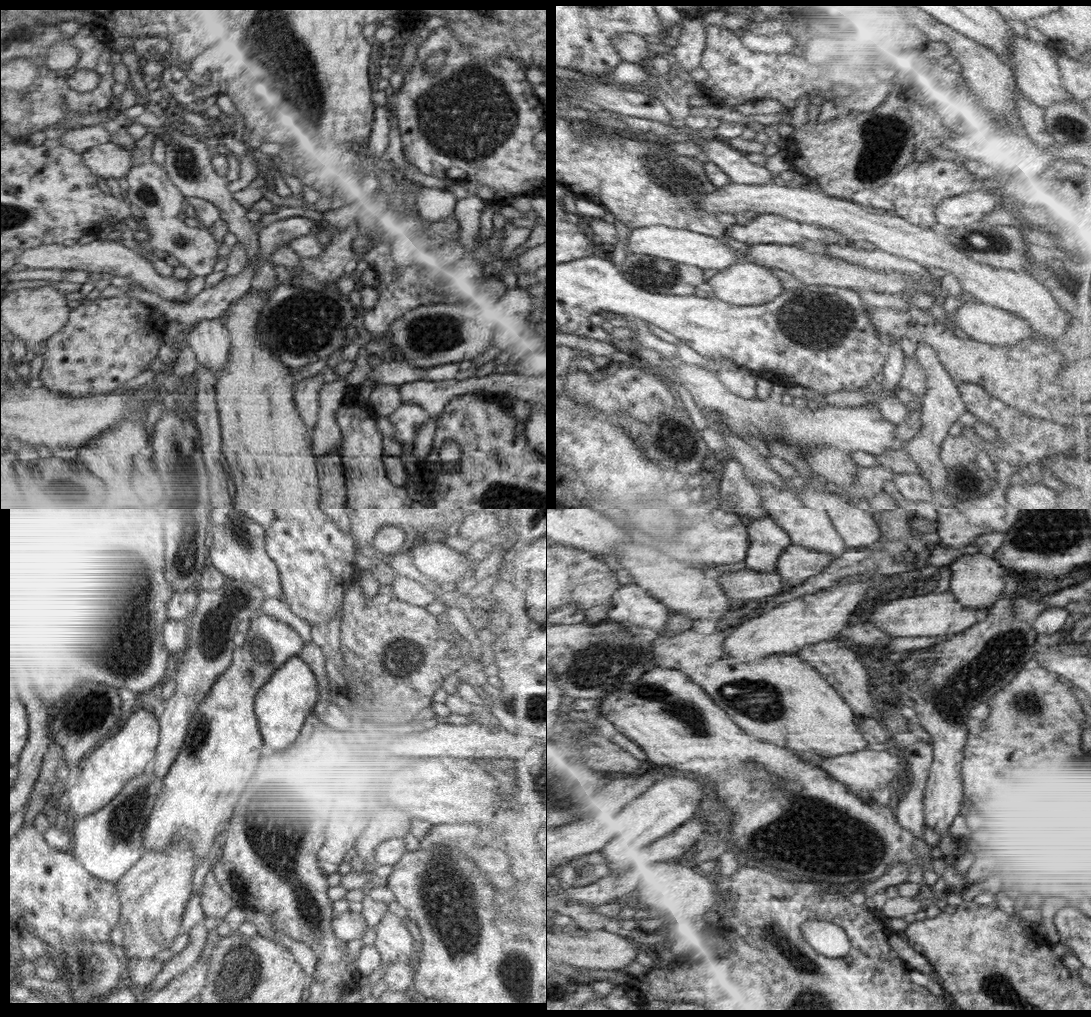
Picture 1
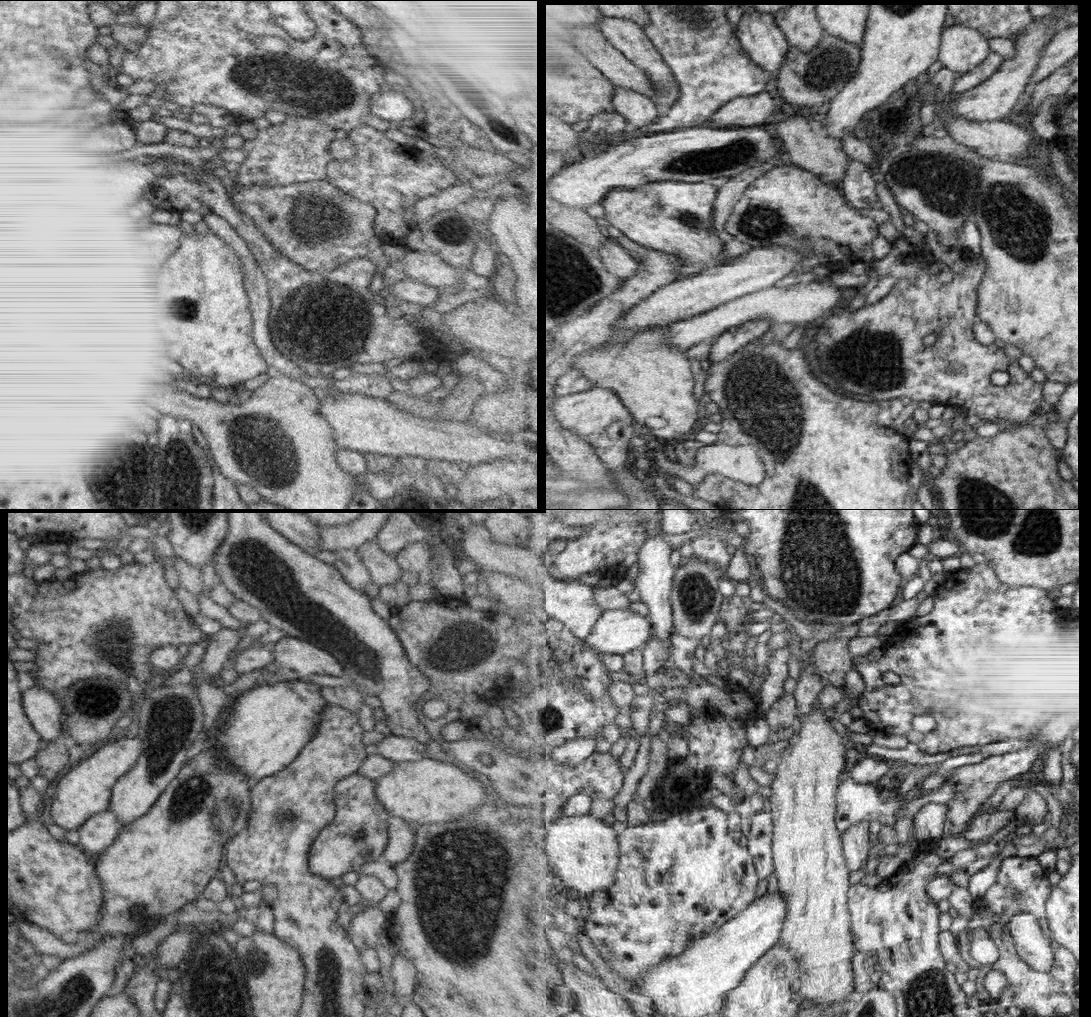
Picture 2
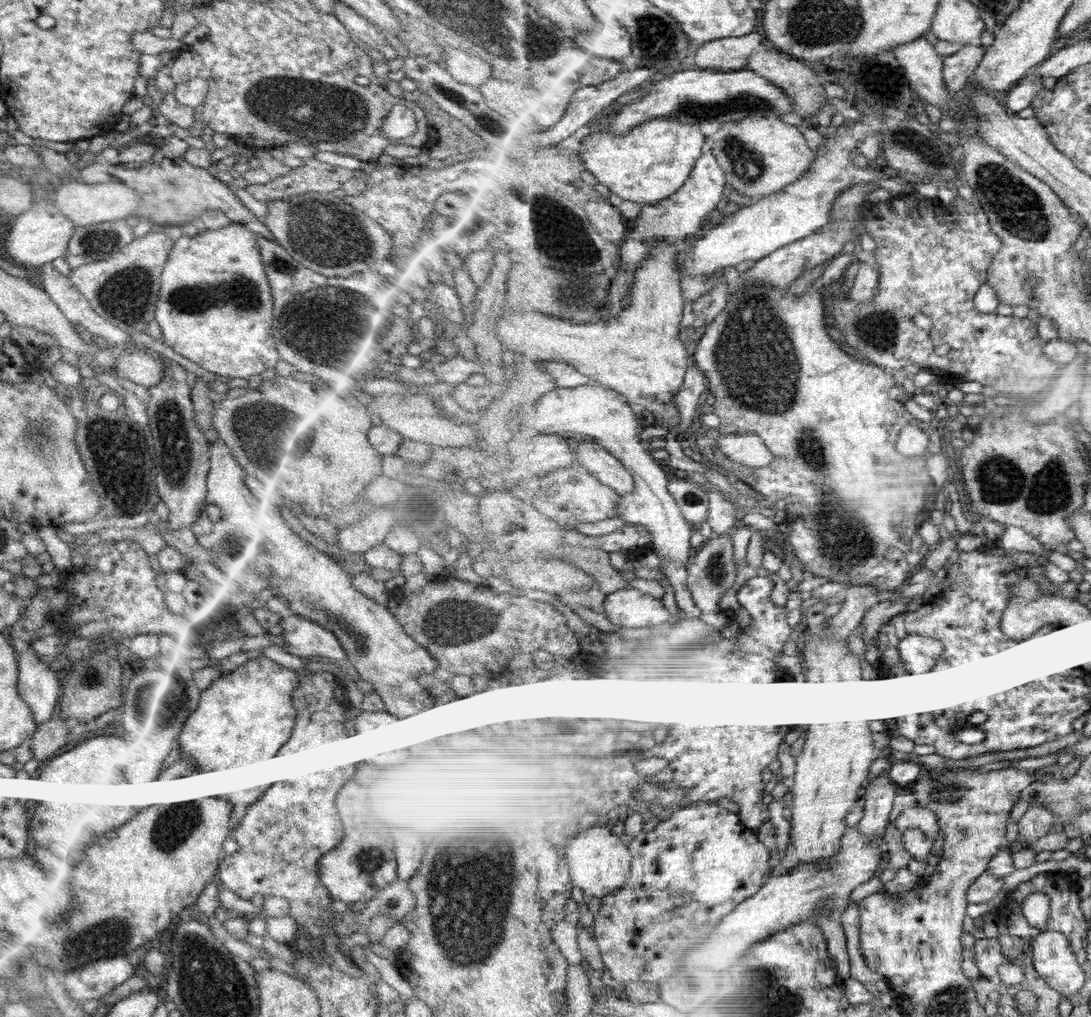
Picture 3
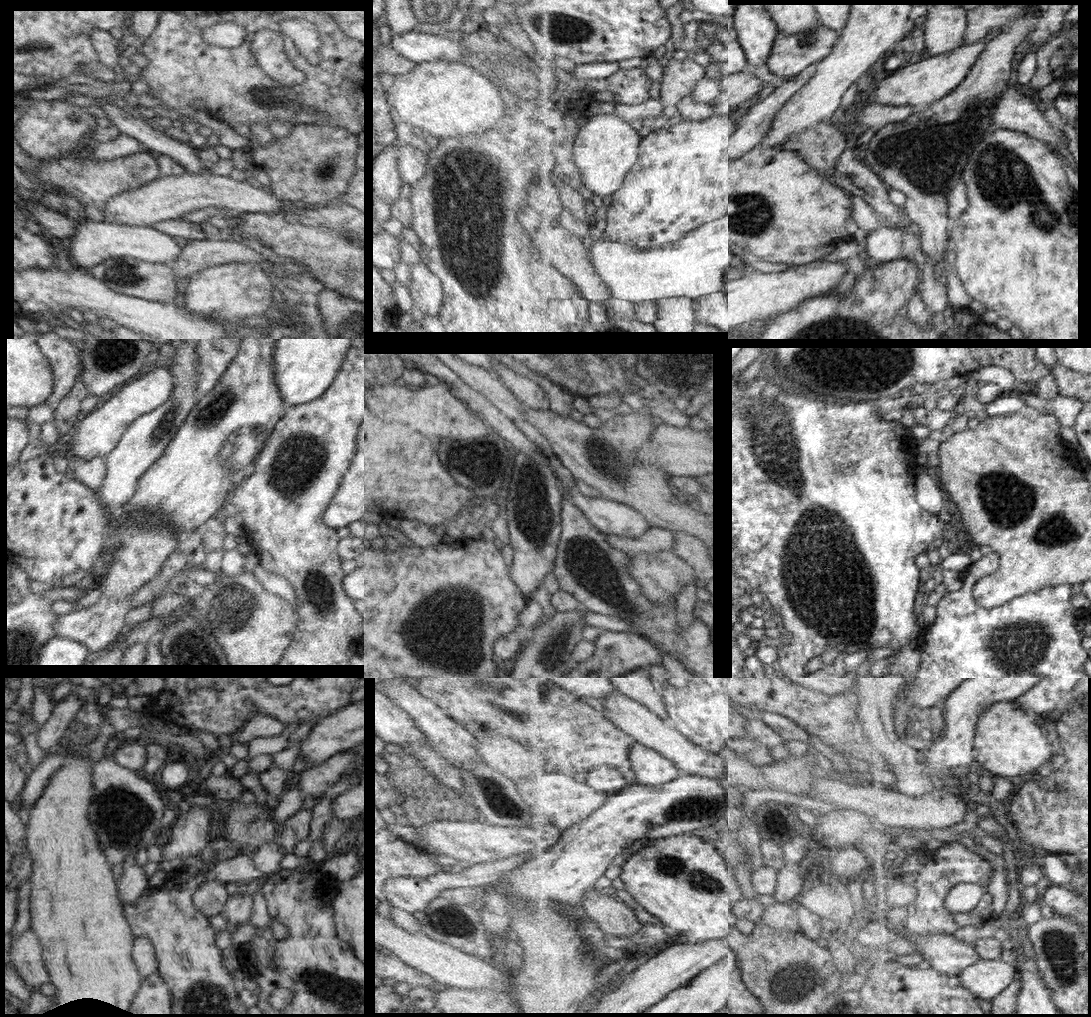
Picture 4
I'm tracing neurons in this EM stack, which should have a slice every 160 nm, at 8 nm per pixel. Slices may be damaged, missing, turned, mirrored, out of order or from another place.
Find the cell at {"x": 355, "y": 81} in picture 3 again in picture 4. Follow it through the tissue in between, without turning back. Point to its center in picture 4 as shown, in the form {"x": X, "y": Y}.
{"x": 181, "y": 69}

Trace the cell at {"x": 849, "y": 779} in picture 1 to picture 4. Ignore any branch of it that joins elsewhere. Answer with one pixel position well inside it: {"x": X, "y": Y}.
{"x": 728, "y": 306}

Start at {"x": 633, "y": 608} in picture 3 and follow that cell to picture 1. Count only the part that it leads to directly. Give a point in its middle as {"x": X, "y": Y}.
{"x": 109, "y": 161}

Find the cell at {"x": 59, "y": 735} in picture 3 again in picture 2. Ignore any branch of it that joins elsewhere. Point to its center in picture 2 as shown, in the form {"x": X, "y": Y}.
{"x": 52, "y": 755}

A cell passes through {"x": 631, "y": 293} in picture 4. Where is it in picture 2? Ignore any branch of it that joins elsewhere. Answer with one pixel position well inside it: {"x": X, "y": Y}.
{"x": 695, "y": 985}

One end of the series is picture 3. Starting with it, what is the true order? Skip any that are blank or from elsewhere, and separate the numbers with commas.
3, 2, 4, 1

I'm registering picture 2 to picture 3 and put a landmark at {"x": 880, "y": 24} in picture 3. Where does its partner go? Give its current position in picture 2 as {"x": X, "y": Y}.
{"x": 884, "y": 53}

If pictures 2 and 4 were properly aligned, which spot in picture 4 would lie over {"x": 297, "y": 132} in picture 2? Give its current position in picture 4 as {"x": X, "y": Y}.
{"x": 321, "y": 153}

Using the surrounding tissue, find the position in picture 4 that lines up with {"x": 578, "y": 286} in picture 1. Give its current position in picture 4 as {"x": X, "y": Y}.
{"x": 57, "y": 295}

